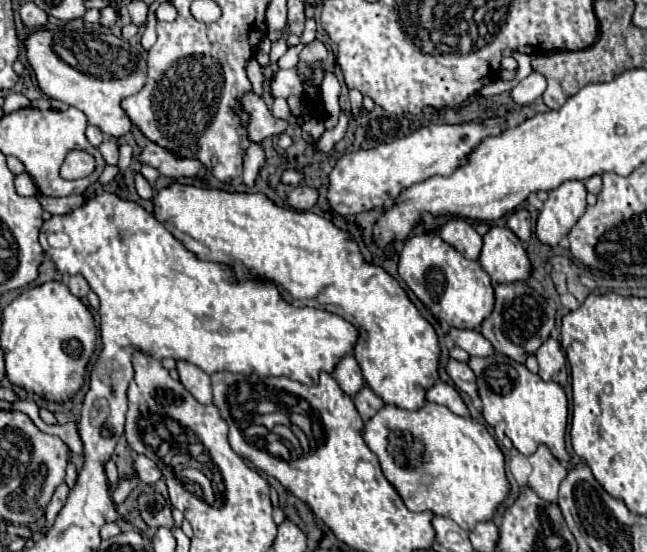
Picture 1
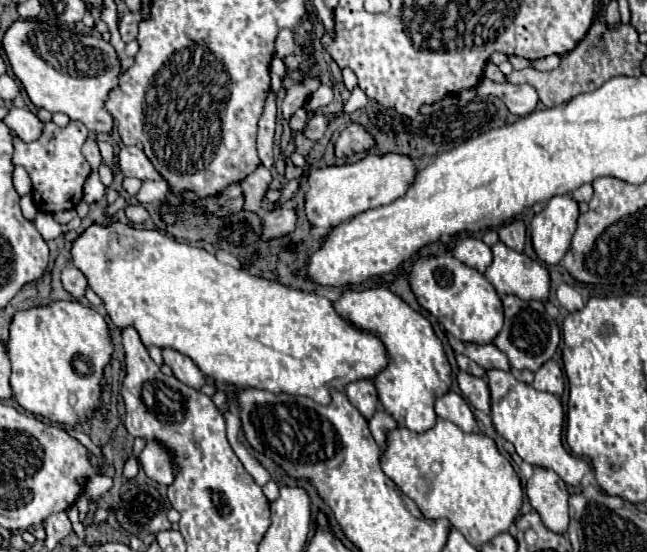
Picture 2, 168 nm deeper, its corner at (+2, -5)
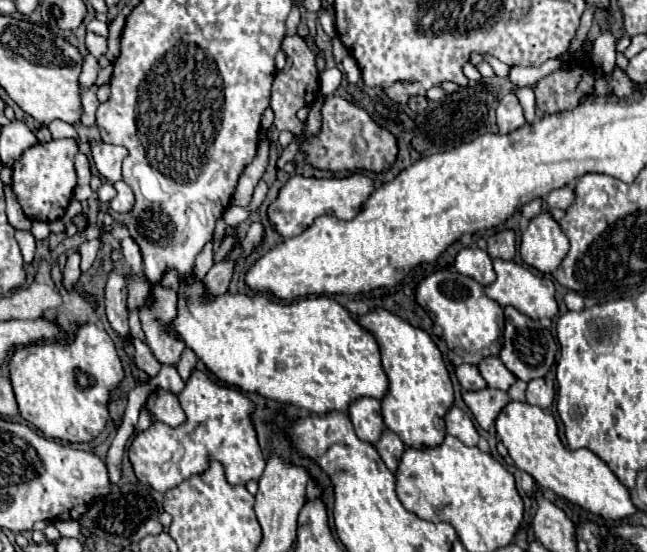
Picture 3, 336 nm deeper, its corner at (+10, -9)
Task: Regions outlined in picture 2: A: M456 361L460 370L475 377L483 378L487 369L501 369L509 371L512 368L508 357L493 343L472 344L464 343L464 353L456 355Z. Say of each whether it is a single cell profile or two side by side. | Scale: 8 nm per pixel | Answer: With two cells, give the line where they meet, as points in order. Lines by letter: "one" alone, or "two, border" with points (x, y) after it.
A: two, border (462, 354), (471, 358), (484, 370)

